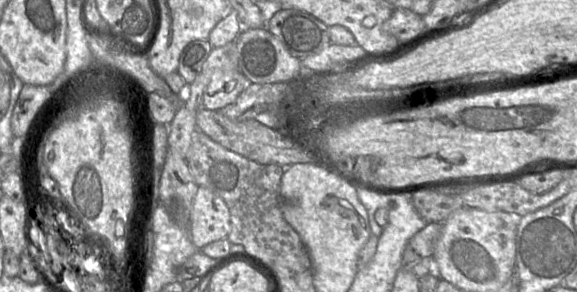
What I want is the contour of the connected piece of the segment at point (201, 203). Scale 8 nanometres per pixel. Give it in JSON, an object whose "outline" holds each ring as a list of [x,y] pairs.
{"outline":[[[199,186],[189,223],[189,234],[197,249],[227,238],[231,231],[230,218],[226,202],[211,189]]]}

